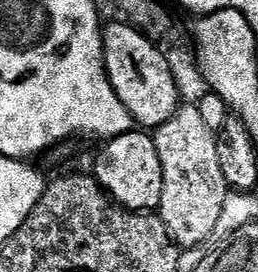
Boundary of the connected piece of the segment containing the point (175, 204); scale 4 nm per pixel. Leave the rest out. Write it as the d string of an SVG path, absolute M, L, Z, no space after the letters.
M183 104L168 121L153 134L164 171L164 191L158 215L169 233L183 248L197 248L213 236L230 192L222 173L217 134L208 127L199 106Z

